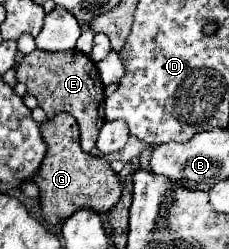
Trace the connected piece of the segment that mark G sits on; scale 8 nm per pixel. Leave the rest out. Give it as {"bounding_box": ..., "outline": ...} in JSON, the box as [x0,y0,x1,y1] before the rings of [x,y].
{"bounding_box":[34,114,122,226],"outline":[[[56,114],[52,120],[44,122],[40,126],[42,138],[48,146],[46,158],[40,166],[40,172],[36,174],[34,182],[40,188],[42,198],[42,216],[50,226],[62,224],[76,208],[92,208],[94,212],[110,212],[122,194],[122,186],[118,180],[118,174],[110,168],[106,158],[96,158],[86,154],[80,148],[78,140],[78,124],[70,114]]]}

